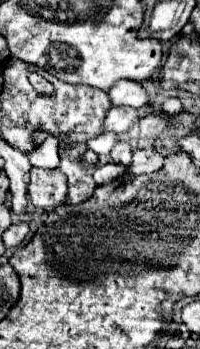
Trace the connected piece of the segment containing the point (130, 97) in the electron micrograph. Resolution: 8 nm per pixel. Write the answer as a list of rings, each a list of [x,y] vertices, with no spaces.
[[[120,81],[112,91],[108,91],[112,105],[130,105],[130,107],[144,107],[148,103],[148,93],[142,85],[138,83],[128,83]]]

